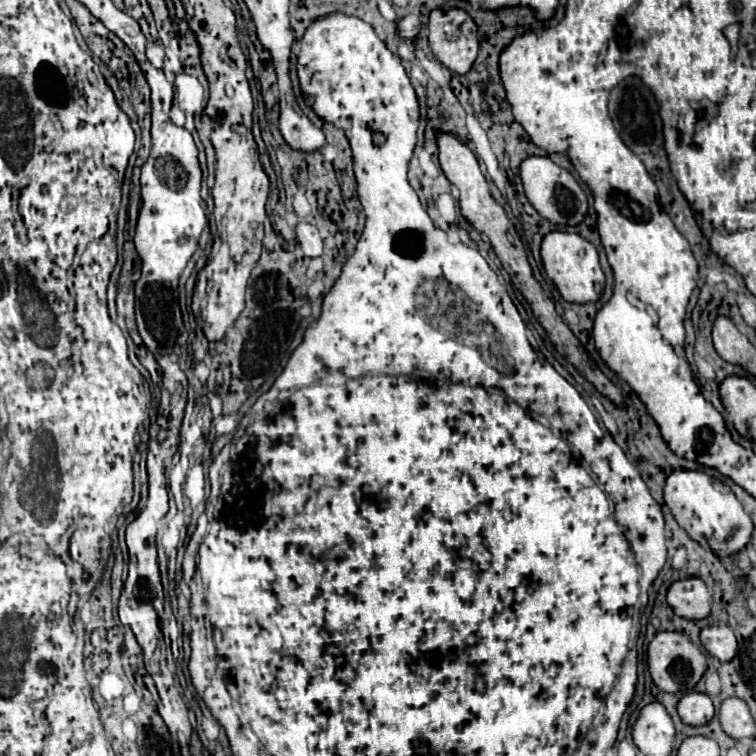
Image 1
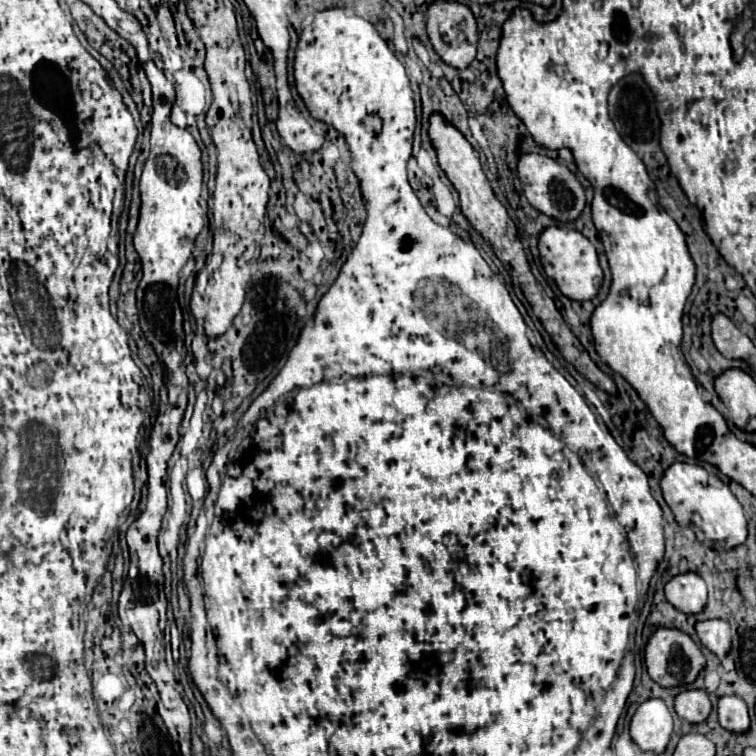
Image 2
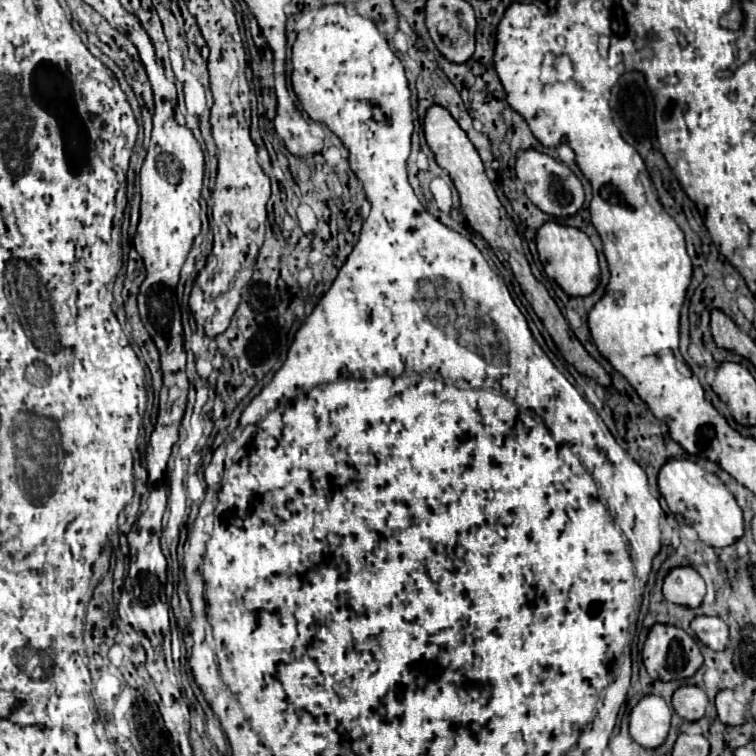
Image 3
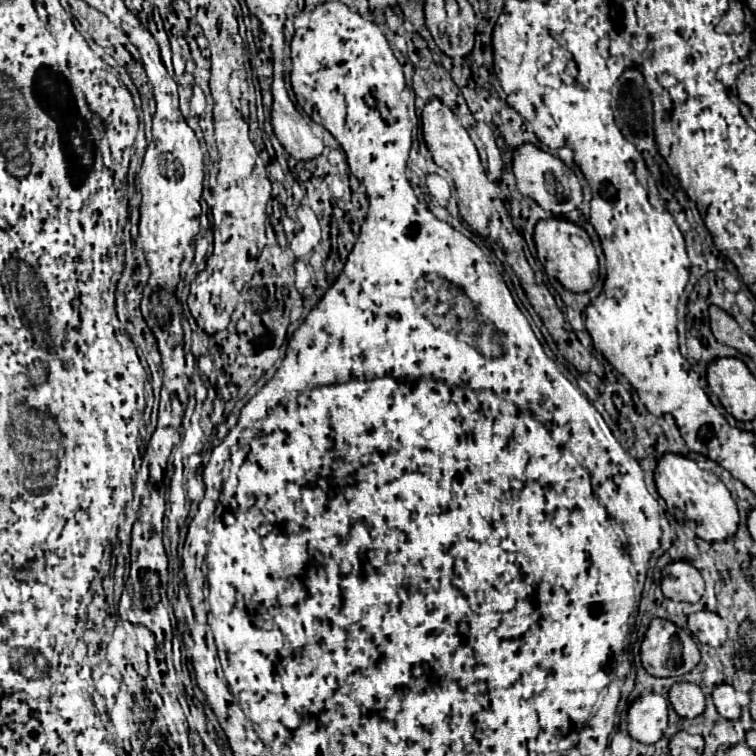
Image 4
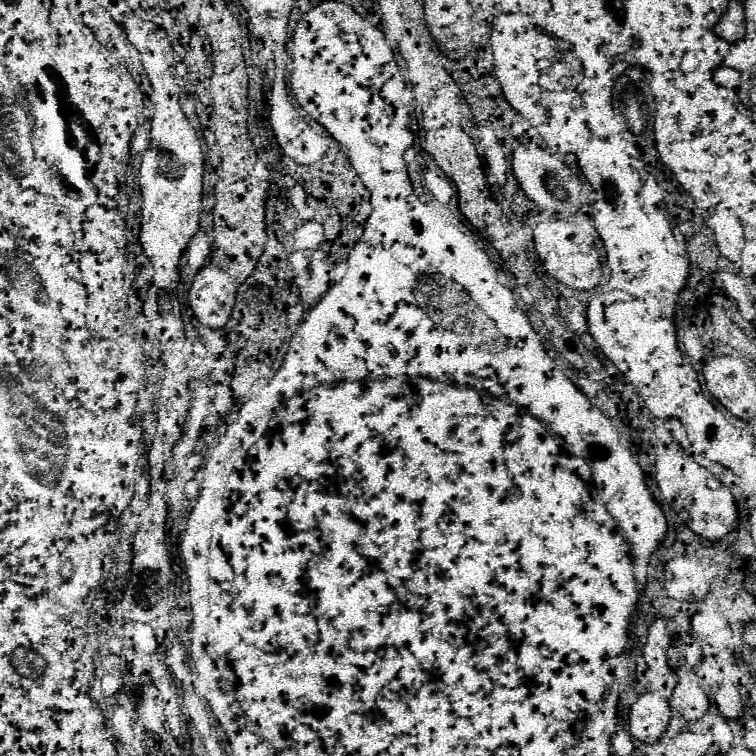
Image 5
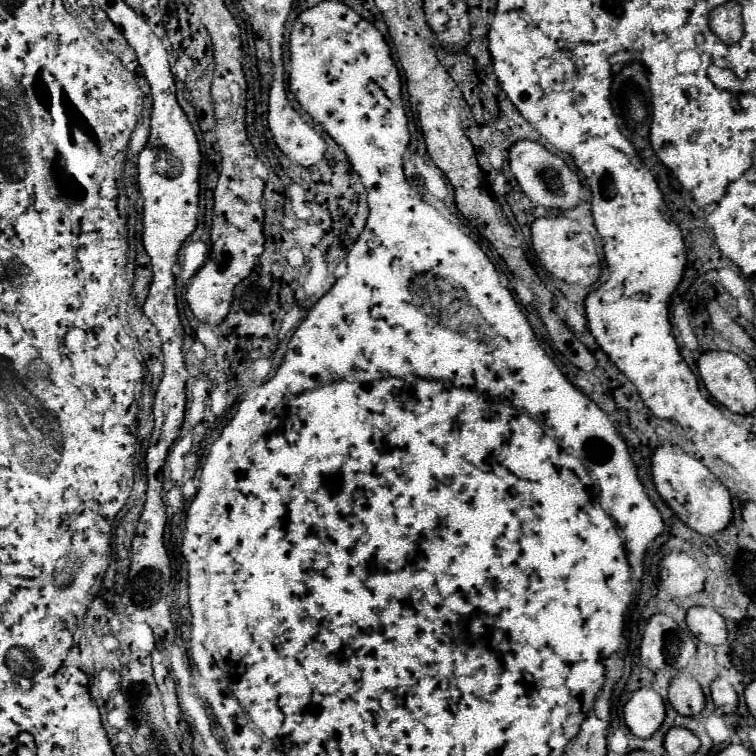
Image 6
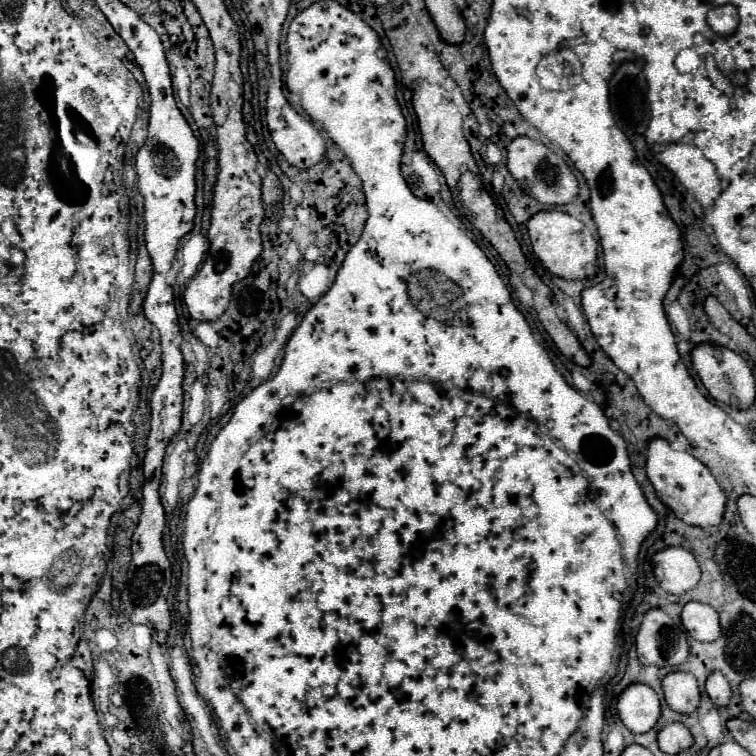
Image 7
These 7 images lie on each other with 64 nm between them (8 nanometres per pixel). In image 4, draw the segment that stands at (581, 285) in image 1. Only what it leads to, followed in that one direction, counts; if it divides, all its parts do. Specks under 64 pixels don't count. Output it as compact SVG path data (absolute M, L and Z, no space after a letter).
M556 218L540 220L534 232L534 242L536 242L538 258L550 278L556 278L566 290L576 292L576 294L592 290L598 278L598 260L596 260L594 248L588 246L590 244L588 234L580 226L572 222L556 220Z

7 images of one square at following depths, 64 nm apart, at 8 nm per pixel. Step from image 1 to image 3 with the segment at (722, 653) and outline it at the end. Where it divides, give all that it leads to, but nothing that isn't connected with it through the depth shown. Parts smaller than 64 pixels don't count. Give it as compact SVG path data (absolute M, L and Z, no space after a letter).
M698 616L692 622L692 630L696 632L698 640L712 648L712 650L724 650L728 642L728 624L722 618L716 616Z

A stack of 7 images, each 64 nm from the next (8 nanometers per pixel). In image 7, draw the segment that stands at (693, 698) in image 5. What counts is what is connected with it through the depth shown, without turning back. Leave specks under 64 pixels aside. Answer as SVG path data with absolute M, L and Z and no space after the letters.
M672 672L664 678L664 698L674 712L690 714L700 706L700 688L692 674Z

